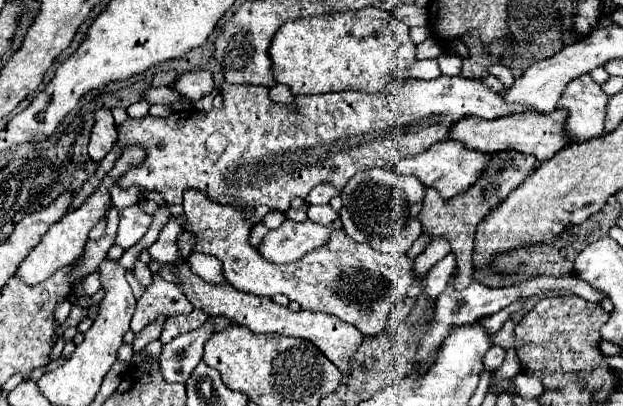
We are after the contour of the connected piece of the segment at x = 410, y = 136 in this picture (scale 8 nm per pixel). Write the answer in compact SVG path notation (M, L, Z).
M439 76L435 80L411 80L397 84L397 94L365 94L365 92L329 92L329 94L295 94L295 108L273 102L267 86L235 86L223 84L223 108L213 108L203 114L197 110L173 112L167 118L145 116L139 120L129 118L119 126L119 144L141 144L147 152L145 162L131 168L117 182L121 188L139 186L145 190L159 192L165 202L181 204L183 190L195 188L205 192L219 204L237 206L259 206L265 204L271 210L287 212L293 198L307 198L307 194L321 182L331 182L343 188L351 176L373 166L391 166L405 156L427 150L431 144L447 140L449 126L463 116L479 118L501 118L507 114L521 112L517 104L505 104L501 92L493 92L487 84L477 78L463 76Z

